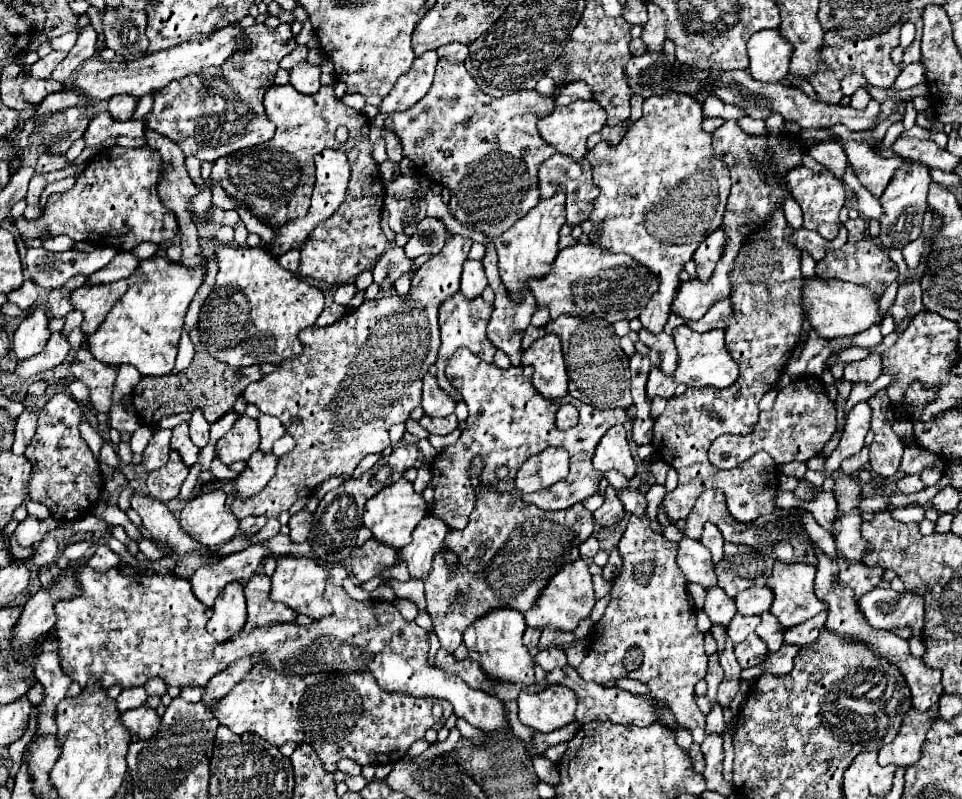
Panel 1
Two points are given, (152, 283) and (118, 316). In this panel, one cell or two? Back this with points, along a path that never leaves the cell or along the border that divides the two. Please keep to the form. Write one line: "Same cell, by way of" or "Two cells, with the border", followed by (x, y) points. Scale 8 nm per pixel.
Same cell, by way of (128, 309)

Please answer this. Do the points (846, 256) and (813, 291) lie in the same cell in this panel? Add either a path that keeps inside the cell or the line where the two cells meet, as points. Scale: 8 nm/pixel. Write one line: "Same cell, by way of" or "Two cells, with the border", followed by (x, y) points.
Two cells, with the border (817, 276), (826, 280), (840, 279), (849, 283), (864, 285), (880, 296)

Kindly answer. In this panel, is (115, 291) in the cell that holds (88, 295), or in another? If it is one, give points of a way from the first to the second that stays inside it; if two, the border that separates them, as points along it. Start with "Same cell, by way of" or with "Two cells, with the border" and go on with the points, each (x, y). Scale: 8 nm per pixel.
Same cell, by way of (107, 297)

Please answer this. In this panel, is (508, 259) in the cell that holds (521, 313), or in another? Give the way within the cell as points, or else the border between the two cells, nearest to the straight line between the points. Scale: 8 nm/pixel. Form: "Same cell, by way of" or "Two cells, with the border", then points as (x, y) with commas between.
Two cells, with the border (492, 240), (498, 255), (498, 272), (500, 273), (504, 288), (507, 288), (508, 296), (513, 301), (520, 301), (522, 300), (522, 294), (529, 289)

